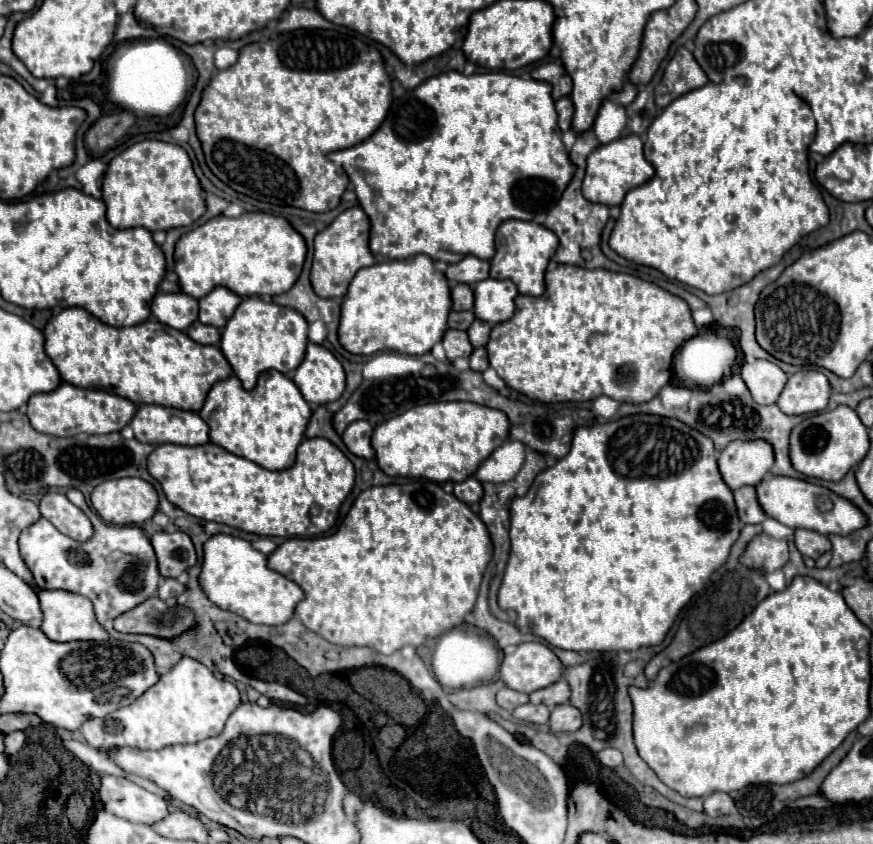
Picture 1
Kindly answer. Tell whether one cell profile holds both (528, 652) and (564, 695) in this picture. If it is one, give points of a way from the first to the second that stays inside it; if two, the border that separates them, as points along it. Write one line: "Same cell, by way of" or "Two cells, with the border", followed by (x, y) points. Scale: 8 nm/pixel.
Two cells, with the border (529, 694), (538, 689), (548, 687), (548, 685), (552, 685), (552, 683), (556, 683), (556, 681), (560, 681), (563, 678)

